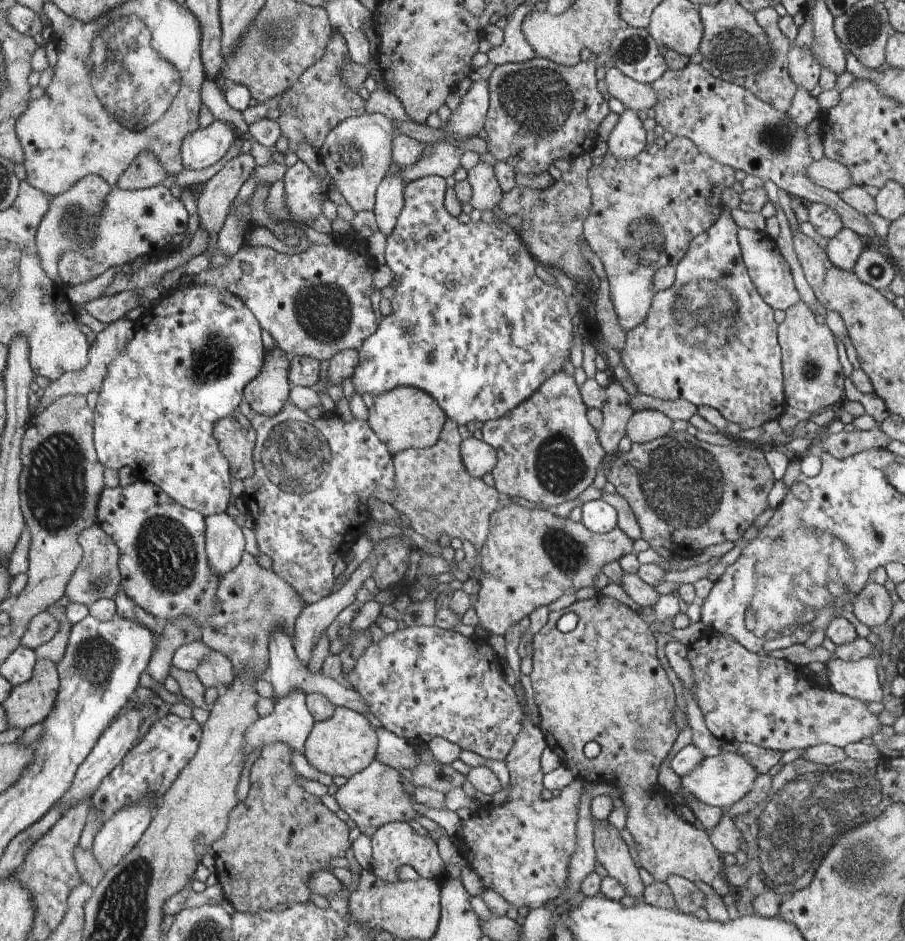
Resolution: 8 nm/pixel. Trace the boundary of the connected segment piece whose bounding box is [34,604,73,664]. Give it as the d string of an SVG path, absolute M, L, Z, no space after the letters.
M53 604L52 607L45 611L50 612L52 618L56 618L56 622L58 622L60 626L58 626L58 632L56 632L54 638L41 644L34 650L38 659L50 659L57 664L57 662L62 660L66 652L69 634L73 624L66 618L65 609L58 606L58 604Z

